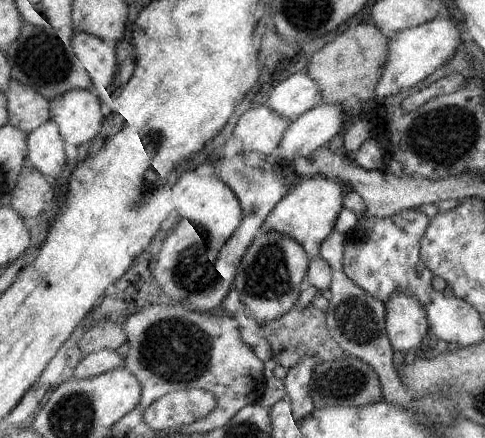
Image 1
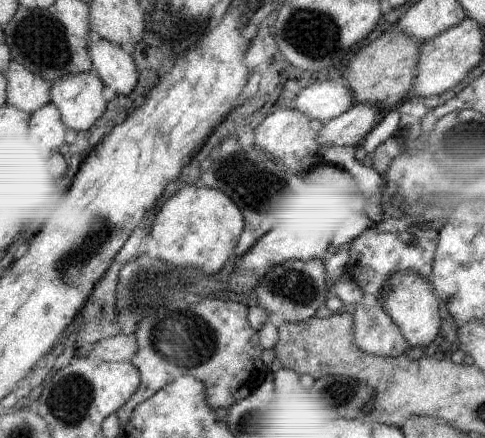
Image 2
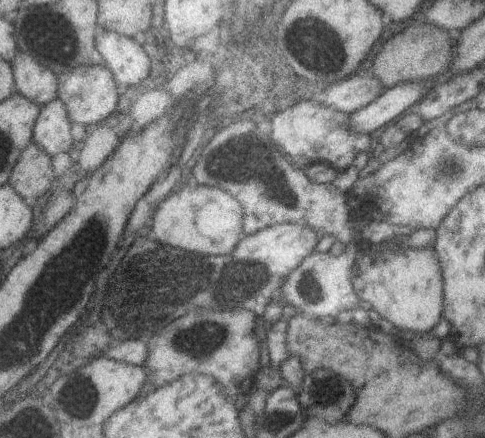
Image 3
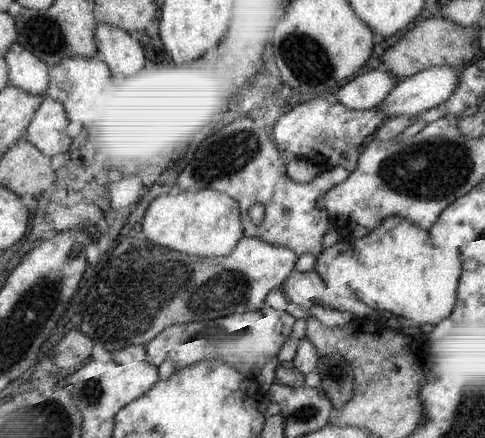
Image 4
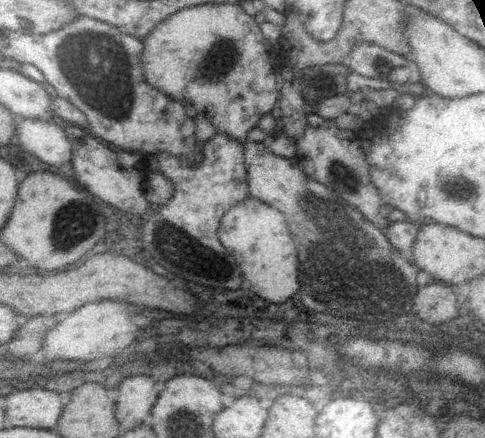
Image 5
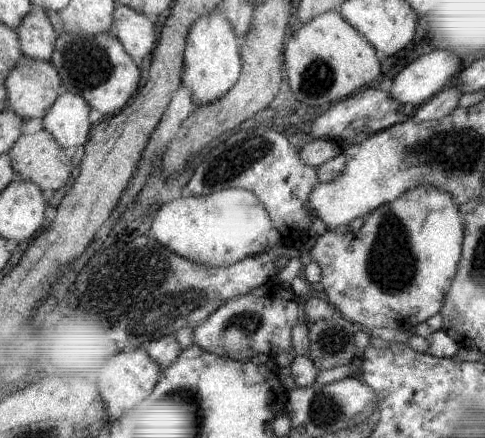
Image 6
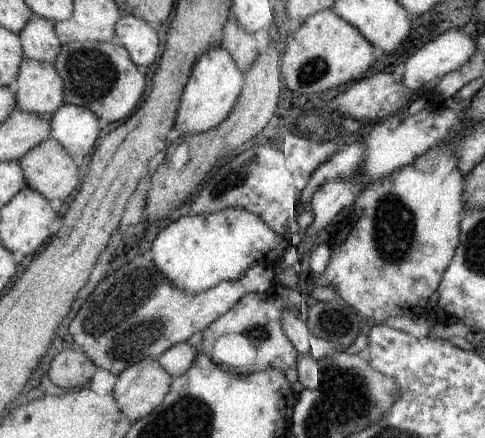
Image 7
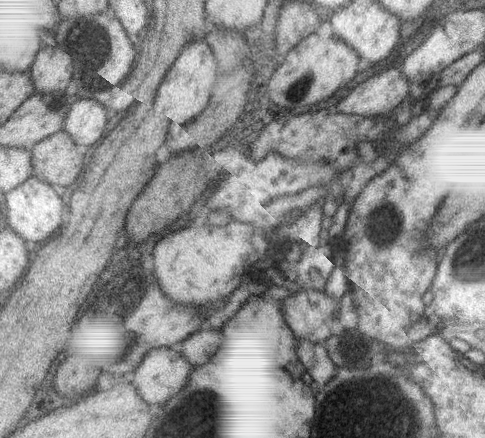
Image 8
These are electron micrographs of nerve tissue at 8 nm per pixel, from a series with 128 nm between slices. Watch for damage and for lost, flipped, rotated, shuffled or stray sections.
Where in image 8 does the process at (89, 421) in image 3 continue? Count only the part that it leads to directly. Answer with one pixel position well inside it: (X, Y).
(164, 373)

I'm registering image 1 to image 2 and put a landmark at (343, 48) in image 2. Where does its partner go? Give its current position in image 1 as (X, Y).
(335, 36)

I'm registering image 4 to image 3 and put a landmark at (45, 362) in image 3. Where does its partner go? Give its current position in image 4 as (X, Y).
(35, 365)

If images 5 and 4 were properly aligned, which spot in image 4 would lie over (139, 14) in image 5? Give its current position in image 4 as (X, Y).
(462, 227)

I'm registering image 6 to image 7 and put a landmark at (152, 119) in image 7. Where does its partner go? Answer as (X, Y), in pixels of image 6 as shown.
(150, 105)

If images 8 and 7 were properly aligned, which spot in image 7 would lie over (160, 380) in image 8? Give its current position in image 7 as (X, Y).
(149, 389)

